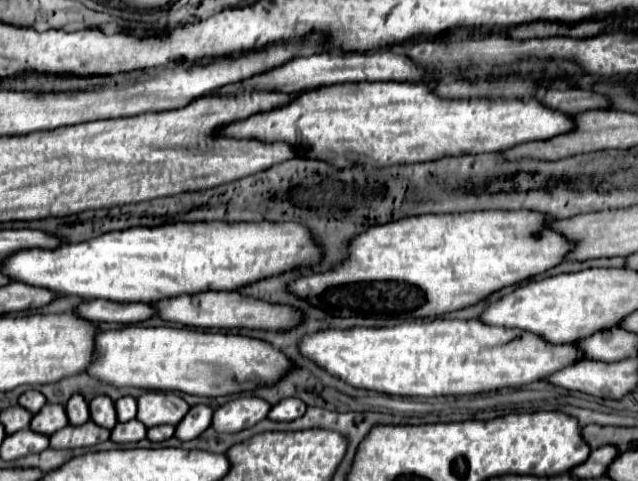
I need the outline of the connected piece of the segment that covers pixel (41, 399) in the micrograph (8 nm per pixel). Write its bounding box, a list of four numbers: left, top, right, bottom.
[18,391,46,415]

